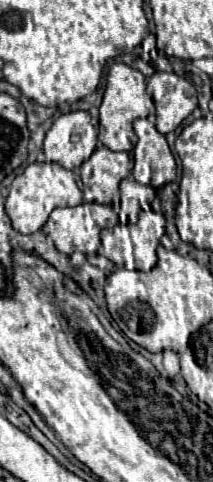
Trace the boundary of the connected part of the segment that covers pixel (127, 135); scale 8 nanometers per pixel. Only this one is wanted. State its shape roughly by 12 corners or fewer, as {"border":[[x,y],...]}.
{"border":[[114,62],[100,104],[98,140],[130,152],[134,118],[155,114],[138,70]]}

